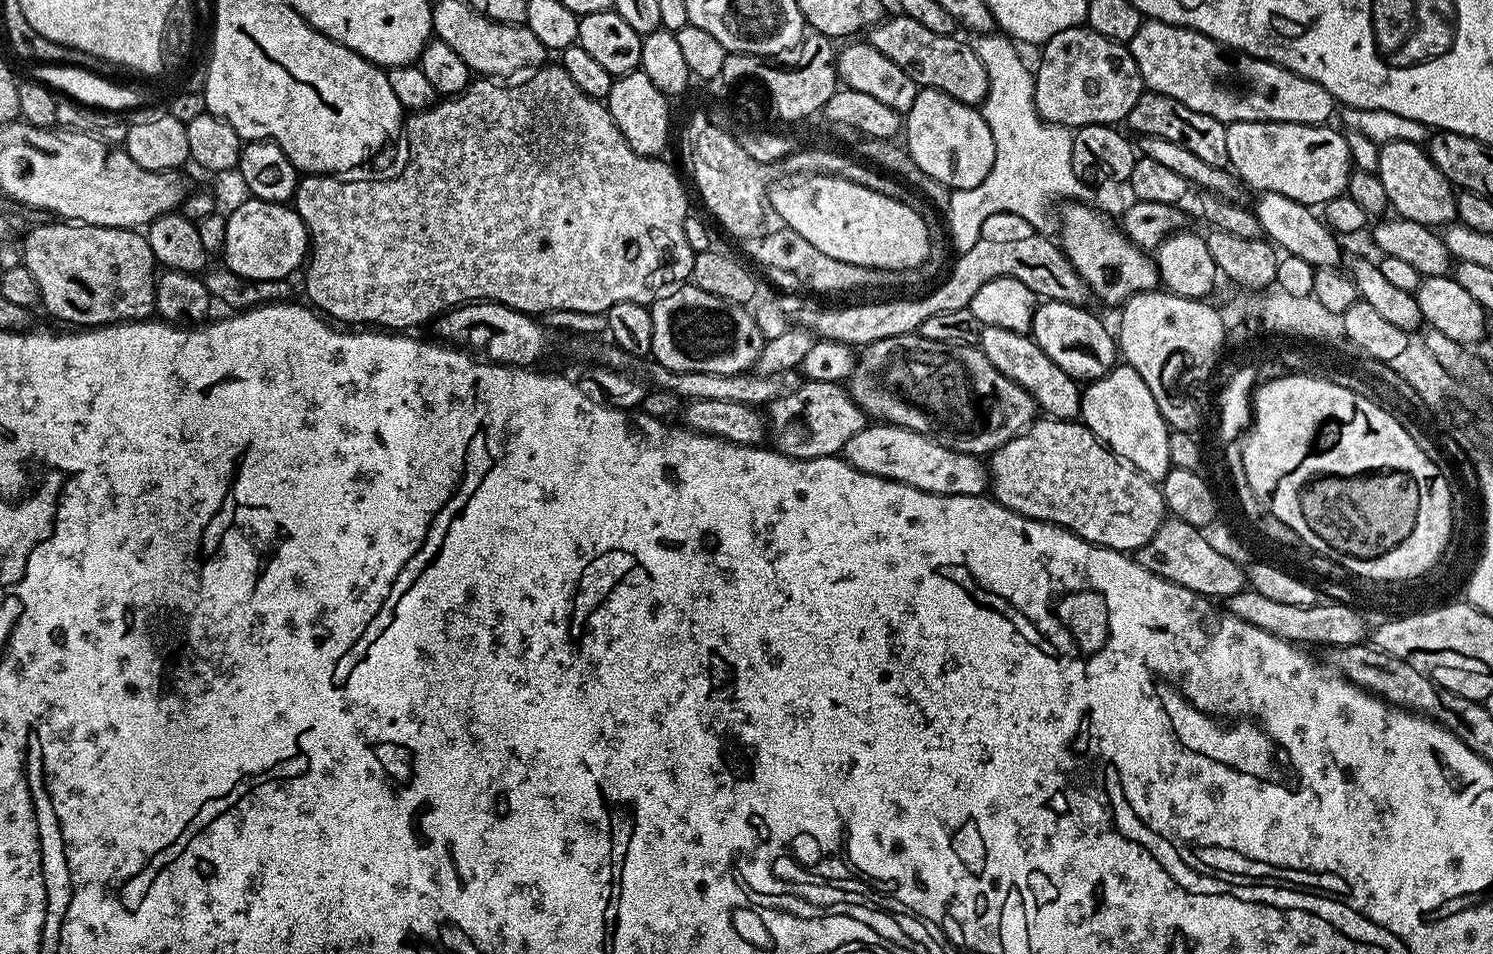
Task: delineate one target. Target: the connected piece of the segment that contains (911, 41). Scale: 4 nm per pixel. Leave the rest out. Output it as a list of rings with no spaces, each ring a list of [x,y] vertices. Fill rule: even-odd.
[[[889,15],[875,24],[867,33],[867,43],[882,50],[890,62],[898,62],[898,66],[914,78],[916,85],[937,88],[939,92],[950,94],[950,98],[958,98],[958,102],[963,104],[983,105],[988,94],[988,75],[986,66],[982,66],[971,43],[963,44],[956,36],[939,36],[926,30],[926,26],[921,26],[919,22],[914,22],[914,18],[895,15]]]

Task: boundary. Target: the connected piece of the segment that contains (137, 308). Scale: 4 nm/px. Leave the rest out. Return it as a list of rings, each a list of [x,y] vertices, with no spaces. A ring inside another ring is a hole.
[[[52,222],[56,224],[40,224],[37,228],[32,228],[24,236],[24,256],[22,263],[26,270],[30,270],[30,278],[34,278],[36,289],[40,291],[39,303],[44,304],[44,308],[52,316],[57,316],[60,320],[65,320],[68,326],[103,326],[106,324],[118,324],[130,320],[147,320],[153,315],[156,303],[156,282],[154,279],[154,261],[152,251],[148,245],[147,235],[131,228],[107,228],[97,224],[81,224],[79,222]]]

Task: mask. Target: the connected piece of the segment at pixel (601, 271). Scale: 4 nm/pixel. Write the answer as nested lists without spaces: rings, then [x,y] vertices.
[[[545,63],[529,76],[532,77],[525,84],[512,84],[509,88],[504,85],[507,83],[492,78],[476,78],[459,96],[441,99],[425,112],[411,113],[406,120],[408,165],[393,180],[348,180],[352,178],[341,178],[336,174],[304,174],[299,177],[294,207],[308,231],[310,247],[302,273],[307,303],[313,309],[344,326],[412,330],[408,328],[416,328],[427,320],[428,323],[435,321],[450,308],[486,300],[529,314],[558,310],[607,313],[614,302],[638,302],[651,306],[691,277],[694,253],[690,242],[686,242],[684,229],[684,219],[690,215],[688,196],[679,178],[672,173],[671,166],[663,164],[660,158],[639,156],[626,142],[622,130],[618,130],[607,103],[582,94],[559,63]]]

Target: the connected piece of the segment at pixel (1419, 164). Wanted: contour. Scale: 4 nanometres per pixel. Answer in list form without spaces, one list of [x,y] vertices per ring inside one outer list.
[[[1401,140],[1381,144],[1376,175],[1380,177],[1382,190],[1386,190],[1386,198],[1391,211],[1399,219],[1418,222],[1433,230],[1443,229],[1444,225],[1456,220],[1457,189],[1445,178],[1442,170],[1438,170],[1438,166],[1428,157],[1427,151],[1421,145],[1414,142],[1402,142]]]

